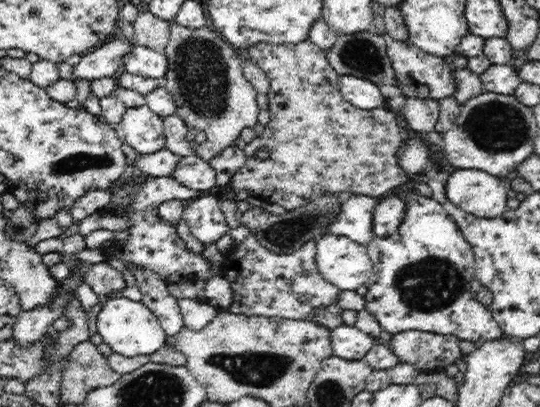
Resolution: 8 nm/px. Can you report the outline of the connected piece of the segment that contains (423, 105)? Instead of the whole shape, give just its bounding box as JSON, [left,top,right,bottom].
[398,97,440,134]

